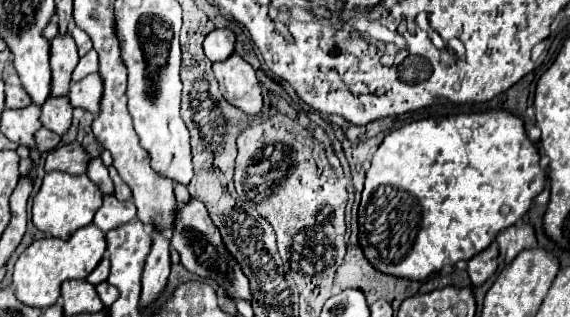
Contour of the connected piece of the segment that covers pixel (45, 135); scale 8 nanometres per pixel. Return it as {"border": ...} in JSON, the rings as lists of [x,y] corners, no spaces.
{"border":[[[38,130],[34,134],[34,140],[36,140],[36,148],[38,150],[54,150],[60,142],[60,136],[50,132],[50,130]]]}

